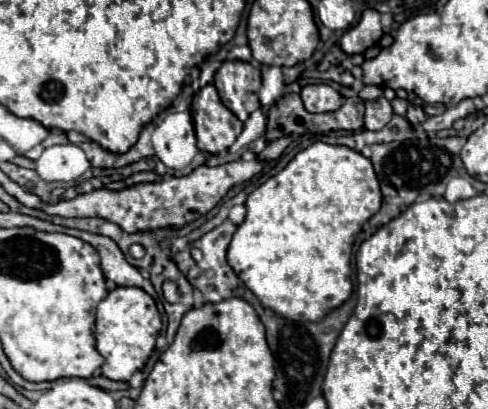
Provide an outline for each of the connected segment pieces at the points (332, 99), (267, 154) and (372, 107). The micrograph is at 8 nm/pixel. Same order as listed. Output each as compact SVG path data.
M329 84L303 86L303 104L309 112L333 112L343 104L343 96Z
M285 136L285 138L279 138L279 140L275 140L275 142L270 142L267 144L267 147L263 150L263 152L258 155L259 160L278 160L290 143L291 136Z
M385 96L365 102L365 128L367 130L381 130L391 120L391 116L393 116L393 110Z

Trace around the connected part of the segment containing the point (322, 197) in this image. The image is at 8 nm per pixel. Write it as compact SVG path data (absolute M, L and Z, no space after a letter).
M313 142L277 176L247 196L247 216L229 242L227 262L265 308L289 320L319 322L351 296L351 252L363 224L381 208L381 190L369 158L347 146Z

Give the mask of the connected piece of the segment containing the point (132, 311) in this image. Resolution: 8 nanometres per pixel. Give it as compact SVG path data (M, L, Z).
M117 286L97 306L97 350L105 358L101 374L109 380L129 380L133 372L141 370L155 348L161 330L161 316L155 300L141 288Z

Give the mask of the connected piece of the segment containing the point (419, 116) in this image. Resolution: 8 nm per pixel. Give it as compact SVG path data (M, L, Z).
M409 104L409 110L407 110L407 116L405 116L413 126L419 126L425 118L427 118L427 114L423 112L423 108L421 106L413 106L413 104Z

